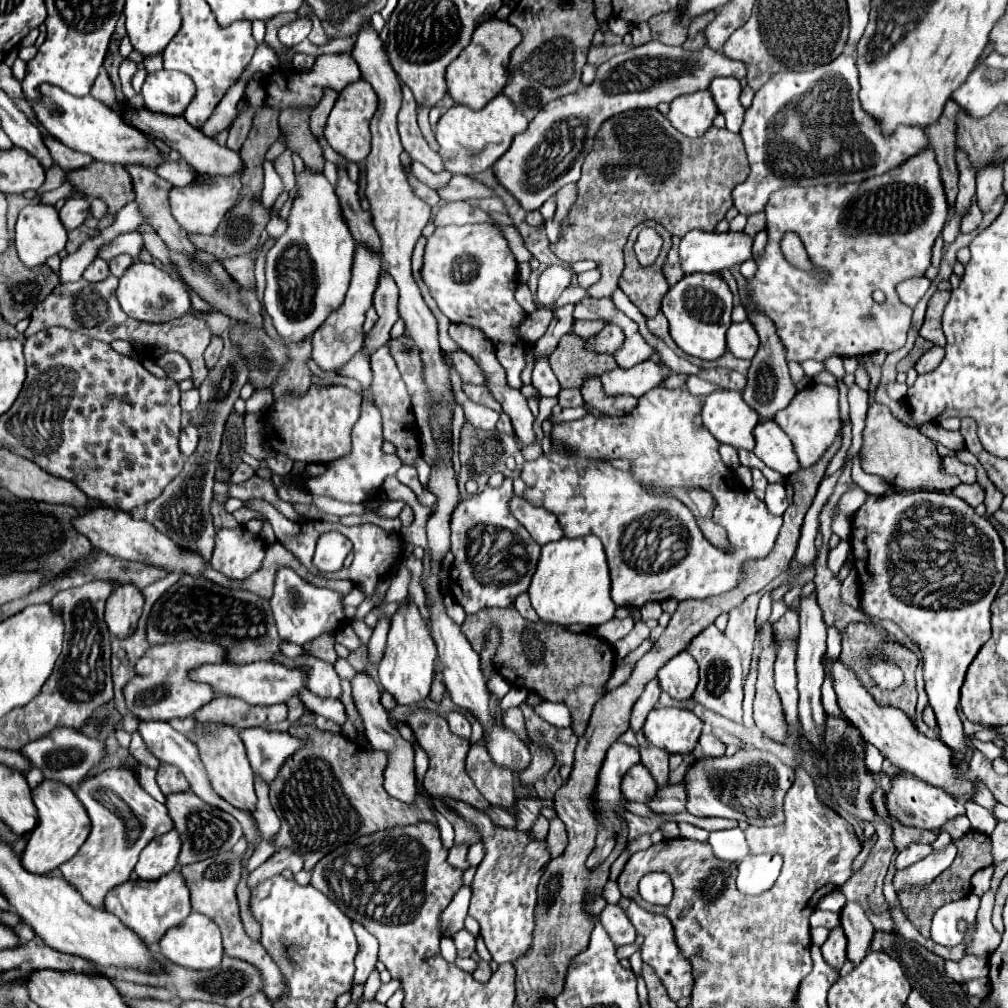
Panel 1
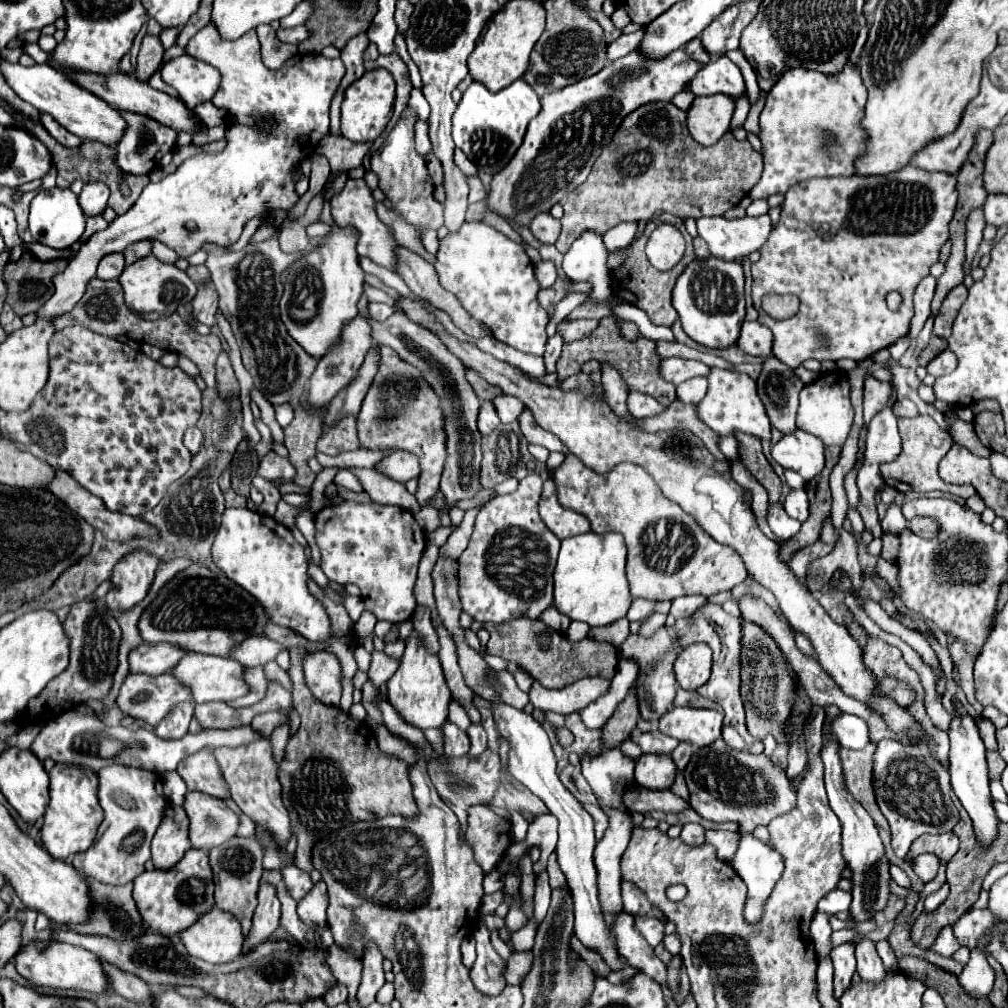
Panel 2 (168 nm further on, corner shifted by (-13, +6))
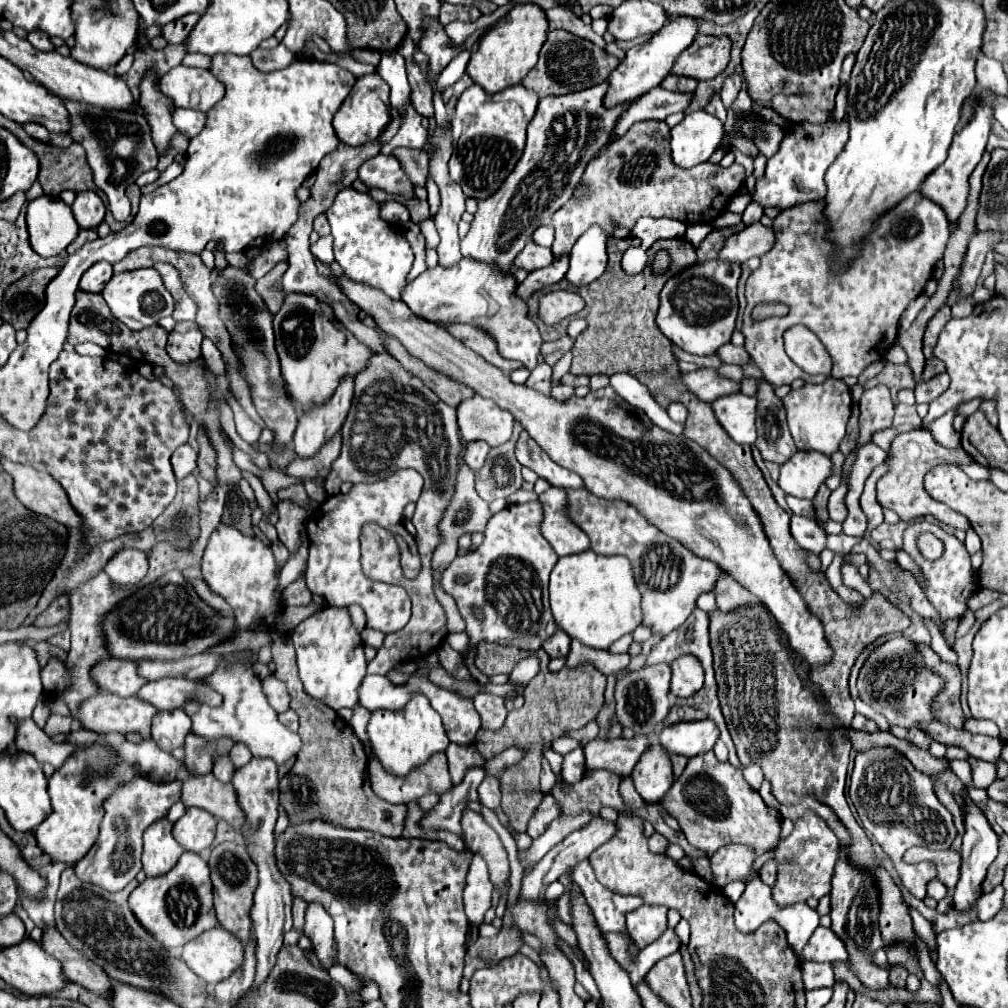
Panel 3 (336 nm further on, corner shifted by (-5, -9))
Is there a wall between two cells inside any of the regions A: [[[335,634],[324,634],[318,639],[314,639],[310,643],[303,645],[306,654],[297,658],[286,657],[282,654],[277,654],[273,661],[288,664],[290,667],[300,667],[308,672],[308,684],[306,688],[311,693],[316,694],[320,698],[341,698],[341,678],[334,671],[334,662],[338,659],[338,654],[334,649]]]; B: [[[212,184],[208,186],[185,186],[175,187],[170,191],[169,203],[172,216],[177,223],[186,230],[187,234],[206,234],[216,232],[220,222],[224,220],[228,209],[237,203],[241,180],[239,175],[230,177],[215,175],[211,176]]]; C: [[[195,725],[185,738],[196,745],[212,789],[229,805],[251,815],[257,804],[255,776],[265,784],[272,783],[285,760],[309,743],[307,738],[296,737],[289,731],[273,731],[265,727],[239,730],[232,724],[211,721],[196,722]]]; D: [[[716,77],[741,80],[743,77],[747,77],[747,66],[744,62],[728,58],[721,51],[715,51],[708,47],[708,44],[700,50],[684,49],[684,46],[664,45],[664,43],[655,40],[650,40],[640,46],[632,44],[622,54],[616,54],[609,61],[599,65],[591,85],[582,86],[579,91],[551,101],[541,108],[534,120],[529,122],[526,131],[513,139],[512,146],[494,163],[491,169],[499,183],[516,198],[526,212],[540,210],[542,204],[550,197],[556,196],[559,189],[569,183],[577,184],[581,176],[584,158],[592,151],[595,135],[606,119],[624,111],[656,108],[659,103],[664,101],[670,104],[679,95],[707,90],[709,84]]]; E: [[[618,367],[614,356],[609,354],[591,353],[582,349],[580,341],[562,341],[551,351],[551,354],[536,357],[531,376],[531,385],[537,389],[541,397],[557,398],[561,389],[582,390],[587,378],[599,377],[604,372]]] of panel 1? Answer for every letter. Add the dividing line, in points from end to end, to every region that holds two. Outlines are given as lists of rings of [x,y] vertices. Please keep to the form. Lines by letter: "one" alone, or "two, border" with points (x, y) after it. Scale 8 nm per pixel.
A: two, border (306, 653), (319, 658), (332, 664)
B: one
C: two, border (239, 730), (238, 734), (244, 745), (251, 771), (255, 775)
D: one
E: two, border (549, 356), (549, 366), (561, 388)

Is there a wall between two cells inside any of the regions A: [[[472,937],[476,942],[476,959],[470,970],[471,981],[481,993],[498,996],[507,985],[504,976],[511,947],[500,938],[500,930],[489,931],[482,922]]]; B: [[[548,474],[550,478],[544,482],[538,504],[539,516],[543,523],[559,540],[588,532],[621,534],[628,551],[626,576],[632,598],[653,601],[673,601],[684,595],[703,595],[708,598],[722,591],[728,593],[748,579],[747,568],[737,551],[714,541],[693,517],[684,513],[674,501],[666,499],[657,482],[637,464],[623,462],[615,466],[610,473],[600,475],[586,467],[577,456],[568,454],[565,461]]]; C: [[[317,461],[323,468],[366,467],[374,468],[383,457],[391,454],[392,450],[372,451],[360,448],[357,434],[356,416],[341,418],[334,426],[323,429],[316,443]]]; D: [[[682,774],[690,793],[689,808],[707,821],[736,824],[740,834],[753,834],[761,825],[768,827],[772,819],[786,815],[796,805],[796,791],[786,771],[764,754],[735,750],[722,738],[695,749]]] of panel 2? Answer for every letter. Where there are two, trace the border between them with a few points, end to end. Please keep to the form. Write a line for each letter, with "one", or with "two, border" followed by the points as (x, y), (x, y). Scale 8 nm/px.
A: two, border (490, 931), (490, 944), (502, 958), (507, 960)
B: two, border (549, 478), (557, 489), (558, 502), (565, 507), (580, 512), (588, 520), (591, 531)
C: two, border (360, 448), (344, 451), (336, 455), (318, 452)
D: one

